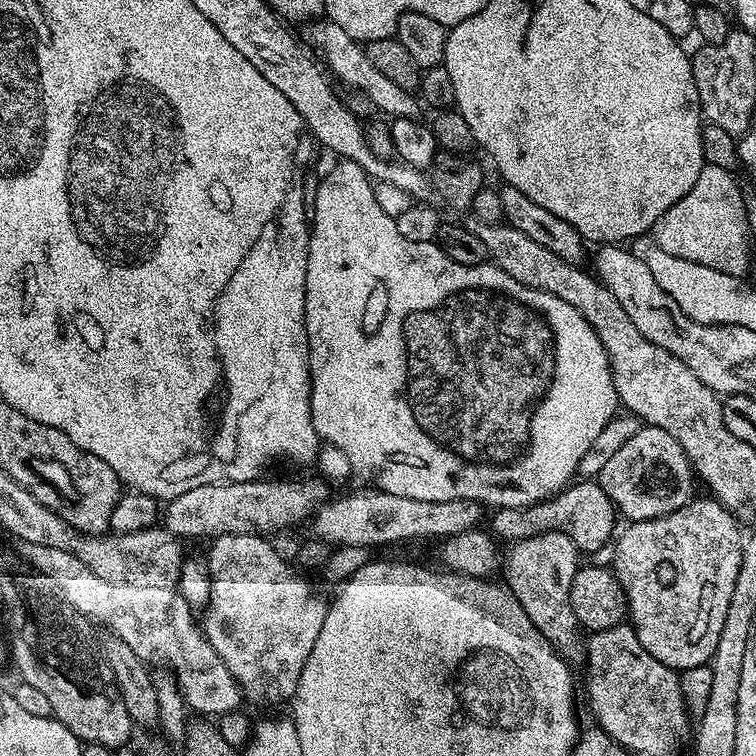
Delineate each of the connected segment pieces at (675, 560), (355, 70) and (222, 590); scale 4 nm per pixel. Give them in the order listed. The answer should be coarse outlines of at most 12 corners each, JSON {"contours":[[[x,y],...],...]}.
{"contours":[[[715,498],[629,523],[614,571],[637,642],[711,661],[745,537]],[[337,21],[309,38],[333,74],[390,118],[413,119],[415,93],[370,61]],[[260,534],[207,549],[203,633],[256,704],[291,701],[326,600]]]}

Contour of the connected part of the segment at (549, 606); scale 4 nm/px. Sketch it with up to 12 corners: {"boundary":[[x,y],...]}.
{"boundary":[[553,530],[502,564],[528,621],[573,662],[586,640],[572,605],[582,552]]}

